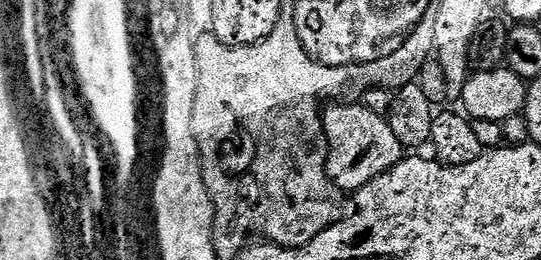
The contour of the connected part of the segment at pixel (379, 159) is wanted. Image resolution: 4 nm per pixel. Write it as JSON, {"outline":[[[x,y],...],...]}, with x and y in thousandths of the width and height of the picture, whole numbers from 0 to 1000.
{"outline":[[[641,400],[606,412],[595,442],[604,558],[603,662],[621,735],[651,746],[734,635],[745,608],[745,565],[706,442],[671,408],[634,404]]]}

